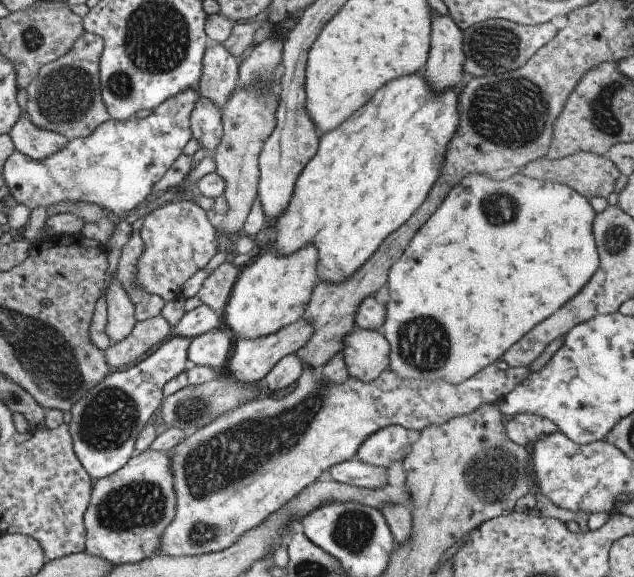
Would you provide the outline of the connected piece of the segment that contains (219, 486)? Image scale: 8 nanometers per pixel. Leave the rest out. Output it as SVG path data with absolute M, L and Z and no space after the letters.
M564 335L556 337L544 347L544 351L530 363L530 367L516 366L514 368L501 371L496 368L495 364L486 366L484 369L477 371L472 377L461 381L459 384L451 384L444 380L401 380L397 375L392 372L382 372L374 381L363 383L356 378L346 378L344 383L334 386L330 384L325 378L321 376L320 371L313 370L312 368L304 368L301 376L296 381L296 387L290 391L288 395L282 397L282 399L273 399L268 394L262 394L261 397L252 398L242 402L235 408L226 410L216 416L212 421L199 427L195 432L192 432L168 451L171 455L171 470L173 473L173 489L175 491L175 514L172 521L164 528L162 535L160 536L160 545L158 546L158 555L162 556L195 556L198 554L207 554L212 552L219 552L230 547L240 536L243 536L250 530L253 530L255 526L262 524L269 516L275 511L278 511L283 505L286 505L301 489L304 489L307 485L312 484L314 481L321 479L325 472L334 464L350 460L355 458L355 451L361 444L361 441L372 433L378 431L380 428L389 425L399 425L404 429L416 429L419 433L425 430L428 426L440 427L444 422L447 422L450 418L469 414L472 410L480 407L482 404L494 404L499 403L503 397L511 392L516 386L518 386L525 378L527 378L531 372L537 373L552 357L554 352L558 350L563 343Z

